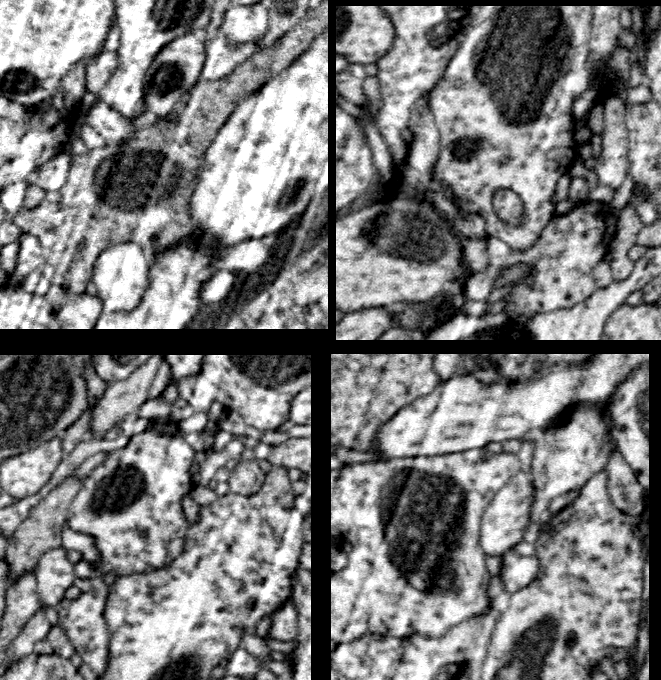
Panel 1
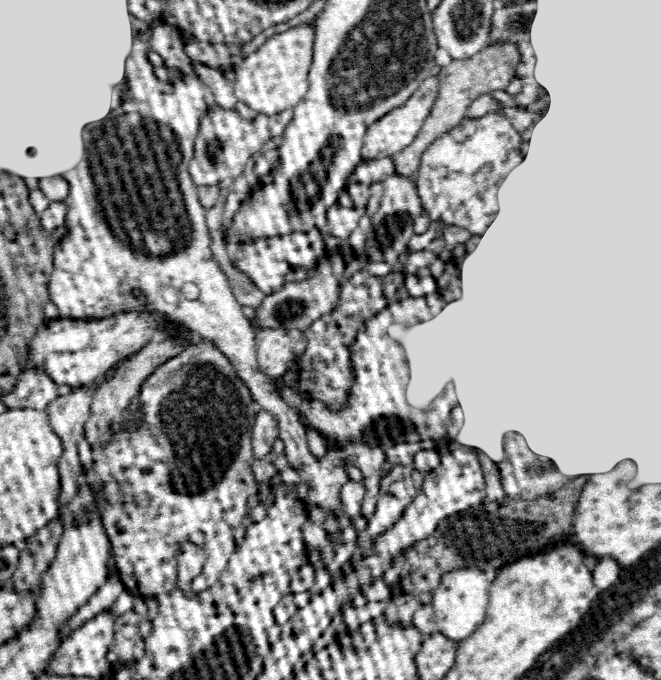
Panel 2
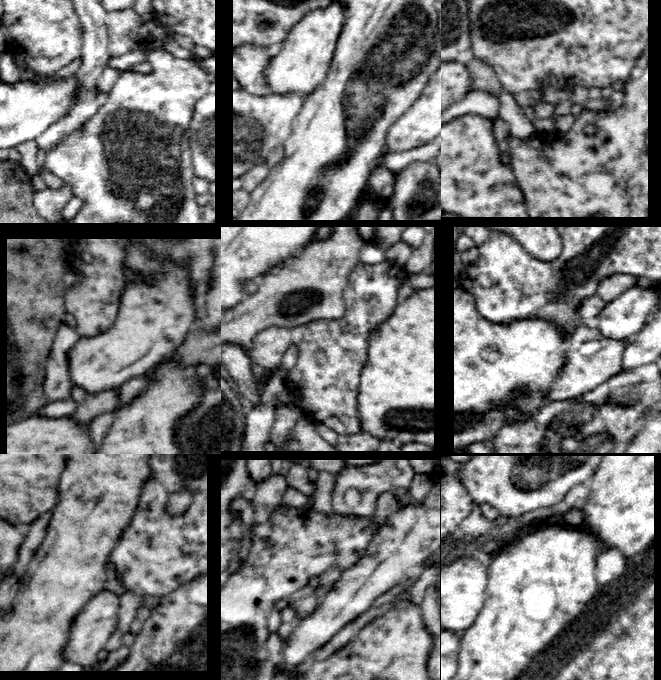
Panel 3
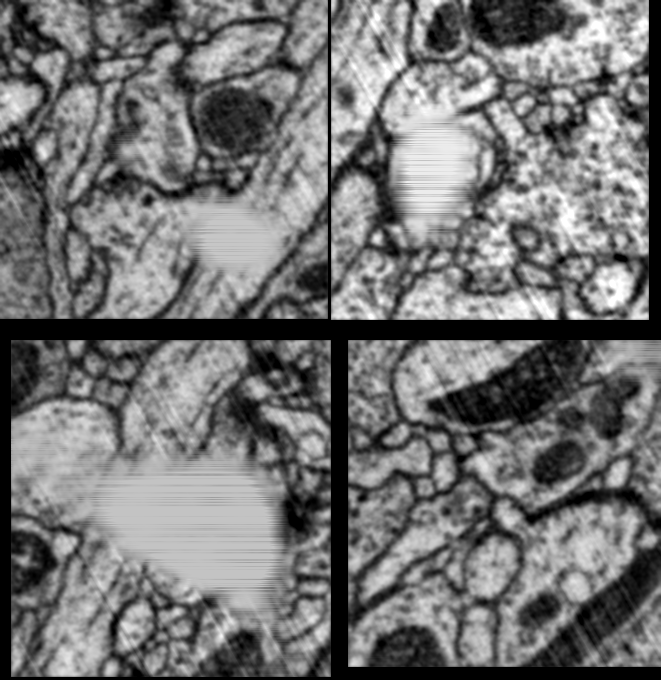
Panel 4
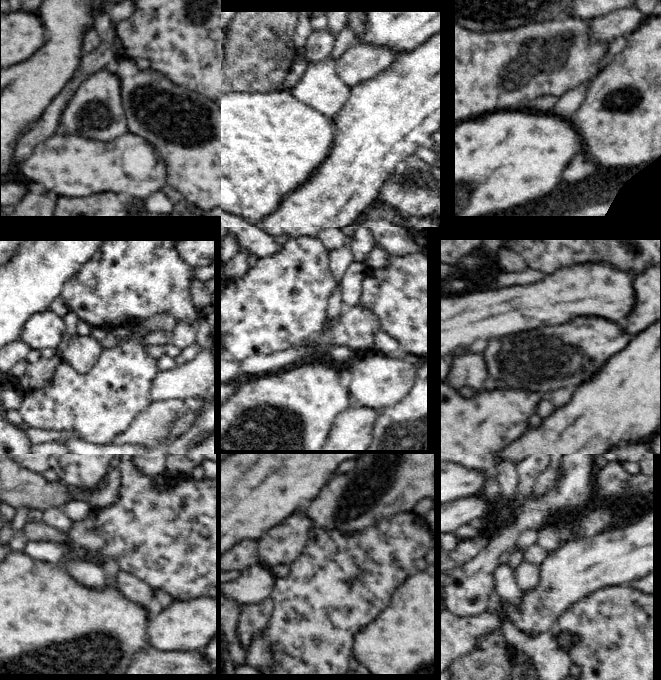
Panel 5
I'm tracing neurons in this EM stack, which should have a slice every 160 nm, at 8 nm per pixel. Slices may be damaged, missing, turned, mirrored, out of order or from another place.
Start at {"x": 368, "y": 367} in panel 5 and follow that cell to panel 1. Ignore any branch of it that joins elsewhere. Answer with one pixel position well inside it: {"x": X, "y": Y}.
{"x": 121, "y": 273}

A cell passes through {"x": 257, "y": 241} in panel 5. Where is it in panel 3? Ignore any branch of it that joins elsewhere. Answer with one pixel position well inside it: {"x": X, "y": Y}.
{"x": 395, "y": 472}

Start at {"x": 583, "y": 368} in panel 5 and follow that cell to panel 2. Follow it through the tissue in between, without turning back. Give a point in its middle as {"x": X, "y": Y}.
{"x": 225, "y": 142}

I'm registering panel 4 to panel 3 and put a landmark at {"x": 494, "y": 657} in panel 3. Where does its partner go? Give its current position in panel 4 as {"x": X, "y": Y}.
{"x": 519, "y": 640}

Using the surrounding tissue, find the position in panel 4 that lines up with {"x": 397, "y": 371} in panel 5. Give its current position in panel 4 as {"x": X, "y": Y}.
{"x": 513, "y": 544}

